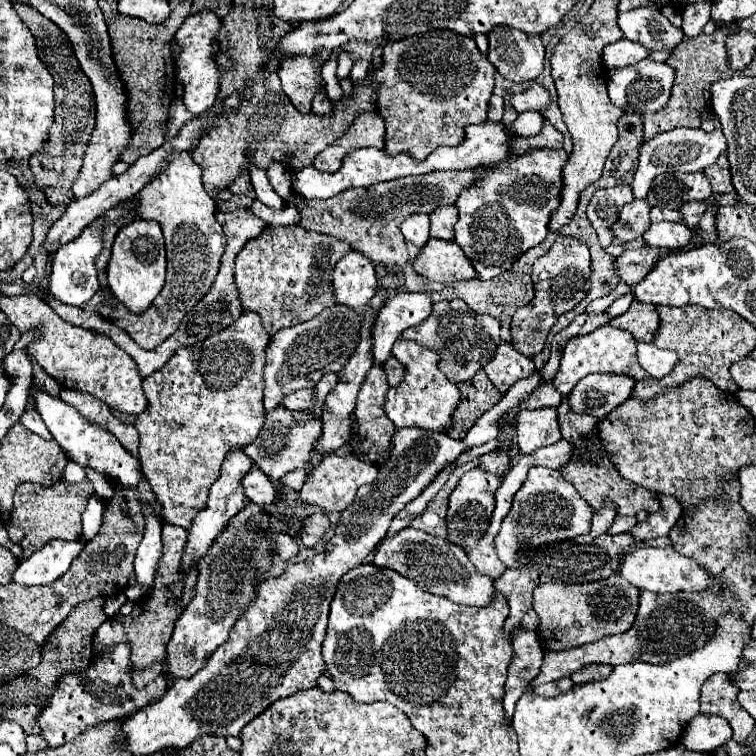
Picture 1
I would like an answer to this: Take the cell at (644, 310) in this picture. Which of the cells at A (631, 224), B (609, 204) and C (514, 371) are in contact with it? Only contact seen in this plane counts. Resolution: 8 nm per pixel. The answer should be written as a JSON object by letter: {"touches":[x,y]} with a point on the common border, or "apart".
{"A":"apart","B":"apart","C":"apart"}

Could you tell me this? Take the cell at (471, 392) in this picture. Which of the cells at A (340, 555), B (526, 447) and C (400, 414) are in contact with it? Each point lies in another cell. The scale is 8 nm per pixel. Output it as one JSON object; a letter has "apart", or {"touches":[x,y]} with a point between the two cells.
{"A":{"touches":[474,422]},"B":"apart","C":{"touches":[457,406]}}

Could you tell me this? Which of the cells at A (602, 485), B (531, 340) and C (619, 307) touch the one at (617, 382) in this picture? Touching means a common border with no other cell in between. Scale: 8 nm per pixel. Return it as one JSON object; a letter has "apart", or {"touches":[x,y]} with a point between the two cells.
{"A":{"touches":[580,413]},"B":"apart","C":"apart"}

